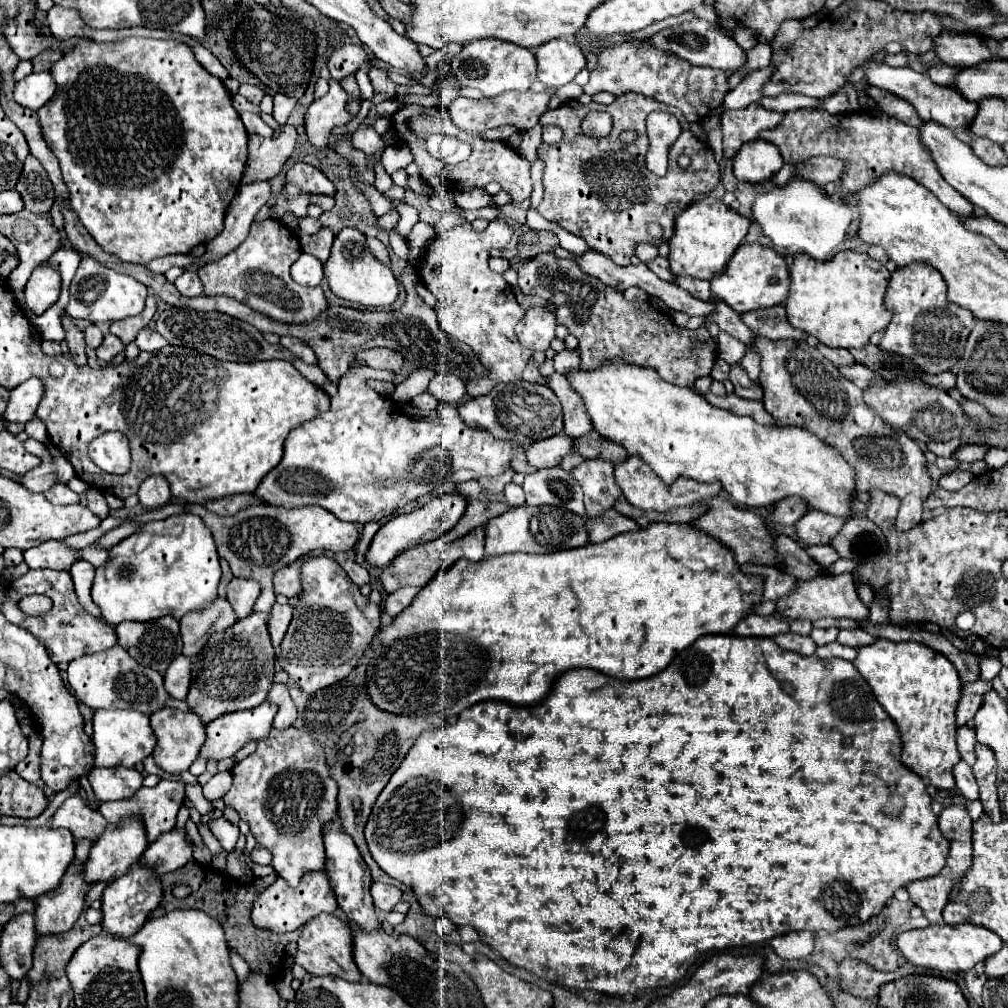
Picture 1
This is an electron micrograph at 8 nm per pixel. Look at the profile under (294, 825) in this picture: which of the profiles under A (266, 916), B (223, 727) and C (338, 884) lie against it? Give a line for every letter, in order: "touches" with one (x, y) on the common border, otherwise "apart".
A: touches (300, 878)
B: touches (266, 737)
C: touches (323, 841)

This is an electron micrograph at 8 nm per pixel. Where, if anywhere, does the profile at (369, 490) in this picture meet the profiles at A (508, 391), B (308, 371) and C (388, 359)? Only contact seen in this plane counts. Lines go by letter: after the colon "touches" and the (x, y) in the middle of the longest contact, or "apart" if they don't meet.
A: touches (482, 430)
B: touches (336, 391)
C: touches (380, 369)

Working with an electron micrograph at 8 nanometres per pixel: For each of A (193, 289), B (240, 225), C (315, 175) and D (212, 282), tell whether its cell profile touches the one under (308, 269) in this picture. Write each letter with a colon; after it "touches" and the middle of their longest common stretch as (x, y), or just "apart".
A: apart
B: apart
C: apart
D: touches (301, 284)

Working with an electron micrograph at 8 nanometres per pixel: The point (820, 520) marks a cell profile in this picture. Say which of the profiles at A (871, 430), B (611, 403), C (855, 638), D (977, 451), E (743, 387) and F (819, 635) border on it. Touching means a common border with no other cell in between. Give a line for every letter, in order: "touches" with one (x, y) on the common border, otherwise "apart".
A: apart
B: touches (829, 513)
C: apart
D: apart
E: apart
F: apart

